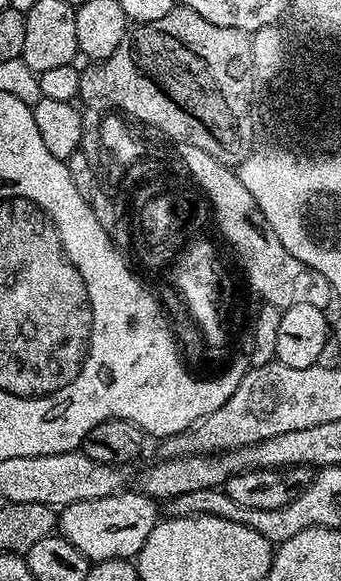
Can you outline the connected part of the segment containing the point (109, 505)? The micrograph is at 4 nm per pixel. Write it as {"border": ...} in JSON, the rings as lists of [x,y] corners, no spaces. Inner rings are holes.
{"border":[[[122,491],[112,497],[91,499],[64,506],[59,513],[60,536],[77,548],[91,563],[107,559],[136,558],[137,552],[147,543],[147,535],[157,526],[159,505],[152,497],[140,491]]]}

